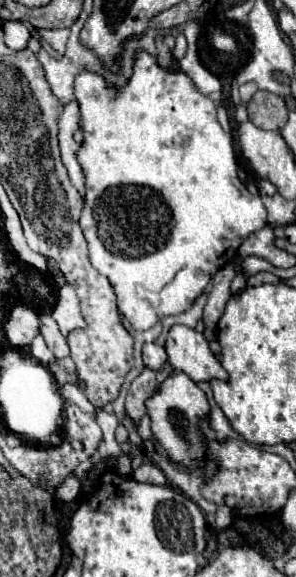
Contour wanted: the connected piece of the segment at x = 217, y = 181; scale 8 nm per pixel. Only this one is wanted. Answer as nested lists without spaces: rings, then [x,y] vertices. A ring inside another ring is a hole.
[[[137,50],[135,62],[133,62],[133,74],[131,74],[131,78],[127,80],[125,86],[111,86],[103,76],[99,76],[99,74],[91,72],[89,68],[85,68],[85,70],[75,78],[75,98],[77,98],[77,102],[79,102],[79,112],[81,112],[79,128],[81,128],[81,132],[83,132],[83,142],[81,142],[81,146],[79,146],[79,164],[83,166],[85,188],[87,188],[87,194],[85,194],[85,208],[83,208],[83,214],[81,214],[81,228],[83,228],[83,234],[85,234],[85,238],[87,238],[87,244],[89,244],[89,258],[91,258],[93,268],[95,268],[97,272],[101,272],[103,276],[109,278],[109,282],[111,282],[111,286],[113,286],[113,290],[115,290],[115,294],[117,294],[117,306],[119,306],[121,314],[131,322],[131,326],[133,326],[135,330],[149,330],[149,328],[153,328],[159,320],[163,320],[165,316],[181,314],[181,312],[185,312],[185,310],[191,308],[191,304],[193,304],[195,298],[205,290],[205,286],[209,284],[209,280],[213,278],[213,274],[215,274],[219,268],[223,268],[225,264],[229,264],[229,262],[237,256],[237,250],[239,250],[241,242],[243,242],[247,236],[251,236],[255,230],[261,230],[261,228],[267,224],[267,210],[265,210],[265,206],[263,206],[263,202],[261,202],[257,184],[251,182],[251,180],[247,180],[247,174],[243,172],[243,168],[237,166],[235,148],[233,148],[233,138],[231,138],[231,134],[227,134],[227,132],[221,128],[221,124],[217,122],[217,104],[215,104],[211,98],[207,98],[205,94],[199,94],[199,90],[195,90],[195,82],[191,82],[191,78],[187,78],[187,74],[183,74],[183,70],[177,70],[177,68],[163,68],[163,66],[159,66],[159,62],[157,62],[155,56],[151,56],[151,54],[145,52],[145,50]],[[173,134],[179,134],[179,136],[191,134],[191,140],[189,140],[187,146],[183,146],[184,141],[177,136],[174,141],[181,144],[175,144],[175,142],[173,142]]]

